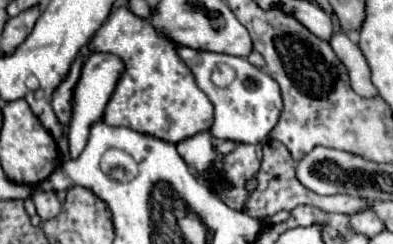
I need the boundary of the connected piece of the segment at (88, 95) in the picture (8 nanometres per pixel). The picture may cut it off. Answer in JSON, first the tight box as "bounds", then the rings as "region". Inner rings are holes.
{"bounds":[69,52,125,158],"region":[[[93,52],[85,66],[83,66],[83,72],[81,72],[81,78],[75,86],[75,96],[73,96],[73,120],[69,124],[69,150],[71,150],[71,158],[77,158],[85,144],[87,144],[87,138],[89,138],[89,128],[95,124],[95,122],[101,122],[103,120],[103,110],[107,106],[107,102],[111,100],[113,92],[115,92],[115,86],[119,82],[119,78],[123,76],[125,72],[125,64],[119,56],[115,54],[105,54],[105,52]]]}

